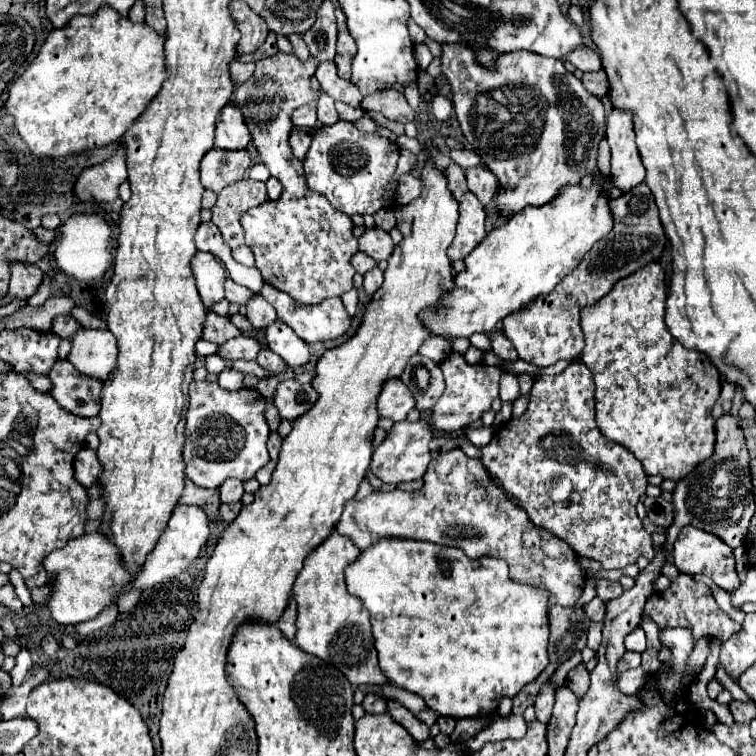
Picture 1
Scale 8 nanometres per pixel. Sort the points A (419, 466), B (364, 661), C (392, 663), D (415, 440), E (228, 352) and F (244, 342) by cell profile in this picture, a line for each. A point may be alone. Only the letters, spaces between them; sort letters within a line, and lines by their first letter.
A D
B
C
E F

